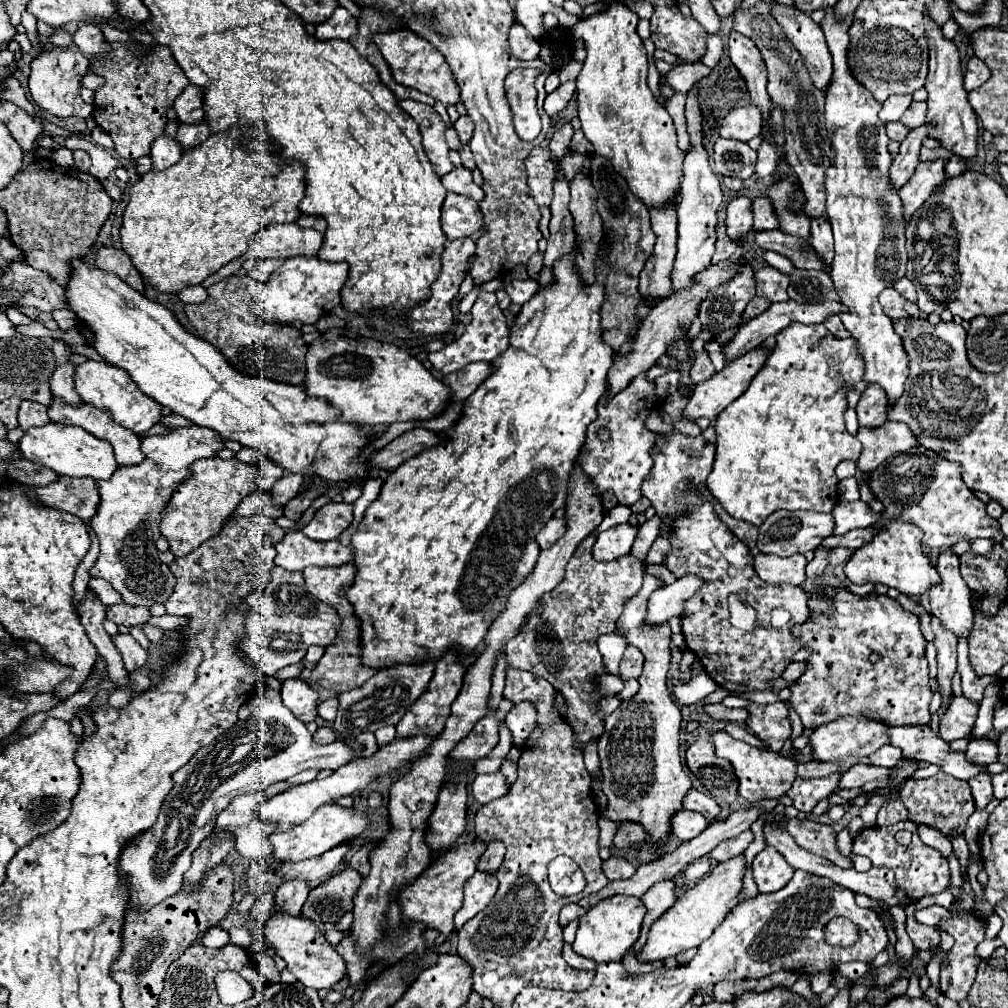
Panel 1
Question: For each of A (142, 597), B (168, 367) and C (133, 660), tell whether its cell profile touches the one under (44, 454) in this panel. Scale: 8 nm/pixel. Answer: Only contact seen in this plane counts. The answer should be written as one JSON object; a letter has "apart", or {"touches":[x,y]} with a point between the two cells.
{"A":{"touches":[109,477]},"B":"apart","C":"apart"}

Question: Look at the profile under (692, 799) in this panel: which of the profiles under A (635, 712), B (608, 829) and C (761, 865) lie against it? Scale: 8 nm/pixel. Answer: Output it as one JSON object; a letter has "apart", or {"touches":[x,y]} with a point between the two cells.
{"A":{"touches":[684,796]},"B":"apart","C":"apart"}

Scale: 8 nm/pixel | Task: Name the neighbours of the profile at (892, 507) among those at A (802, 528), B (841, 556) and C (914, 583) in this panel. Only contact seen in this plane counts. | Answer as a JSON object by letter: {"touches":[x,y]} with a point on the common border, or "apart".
{"A":"apart","B":"apart","C":{"touches":[896,517]}}

